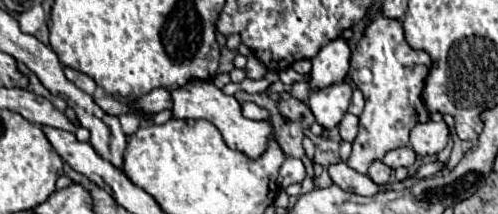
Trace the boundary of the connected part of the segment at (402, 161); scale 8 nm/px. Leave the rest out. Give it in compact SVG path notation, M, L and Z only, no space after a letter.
M401 147L401 149L393 149L391 153L387 153L383 157L383 163L389 165L391 169L397 169L397 167L411 167L415 163L417 155L411 147Z

